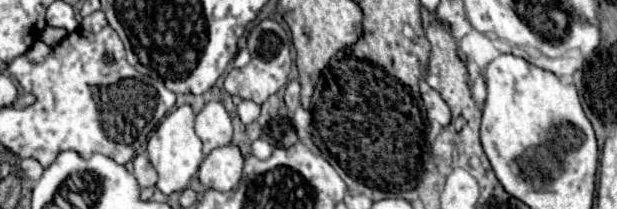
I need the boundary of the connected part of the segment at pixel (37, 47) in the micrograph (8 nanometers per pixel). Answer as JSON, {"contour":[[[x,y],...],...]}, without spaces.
{"contour":[[[38,39],[36,44],[32,44],[28,52],[26,52],[26,57],[31,63],[39,63],[50,54],[50,46],[47,46],[42,40]]]}

